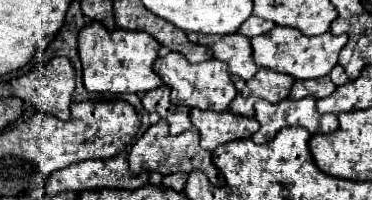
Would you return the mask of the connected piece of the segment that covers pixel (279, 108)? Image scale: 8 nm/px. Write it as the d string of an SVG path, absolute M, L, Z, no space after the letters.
M304 97L300 101L294 99L284 99L280 103L268 103L268 101L258 101L256 103L256 119L260 123L260 135L264 137L254 137L256 143L266 143L272 141L274 135L282 127L298 125L308 129L312 135L314 133L332 133L338 127L336 115L320 115L316 111L316 99L314 97Z

